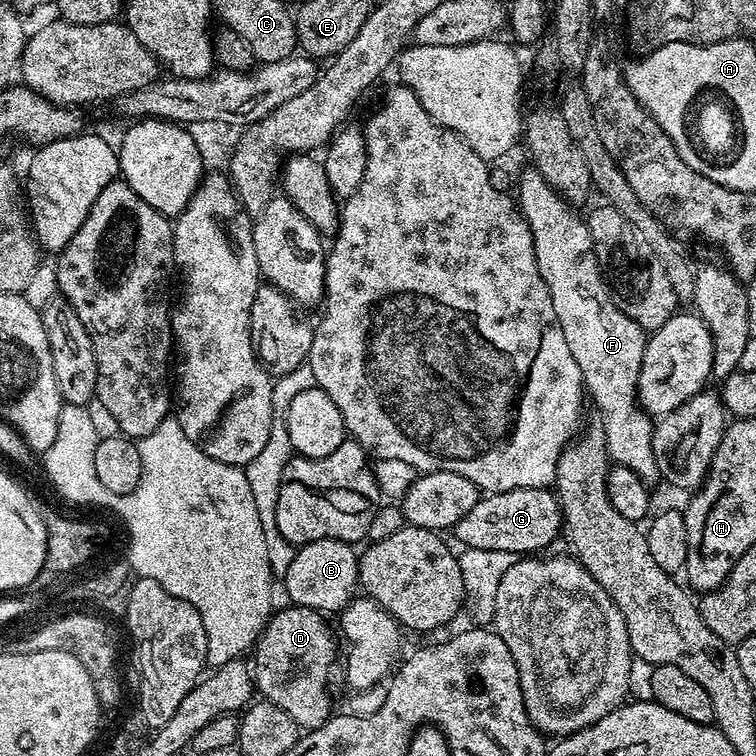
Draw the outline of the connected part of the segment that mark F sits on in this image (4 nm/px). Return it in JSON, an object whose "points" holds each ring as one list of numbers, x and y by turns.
{"points":[[528,166,520,176,520,185,517,186,515,195,518,197,518,207,521,216,528,224,530,234,534,238,534,254,538,258,538,274,542,274,542,282,546,282,546,290,550,290,550,302,554,302,554,314,558,314,558,326,562,326,562,334,566,338,566,346,570,346,570,354,574,354,574,362,578,362,578,370,582,370,582,378,584,379,584,387,587,395,596,403,599,419,604,421,604,433,606,434,606,446,608,447,608,458,612,464,621,464,630,470,634,470,634,474,638,474,638,478,642,478,645,484,655,485,655,480,661,479,658,470,658,462,654,458,654,446,652,445,652,429,654,427,653,417,649,416,643,408,640,407,639,400,636,399,636,387,638,386,638,370,642,370,642,354,646,343,646,333,644,329,638,326,638,322,634,322,630,318,626,318,626,314,622,314,622,310,618,310,618,306,612,300,612,293,609,285,606,283,605,273,600,267,598,258,594,254,594,246,590,238,590,230,587,223,583,219,576,217,577,212,566,200,563,200,555,190,542,178,542,174,537,172,535,168]]}

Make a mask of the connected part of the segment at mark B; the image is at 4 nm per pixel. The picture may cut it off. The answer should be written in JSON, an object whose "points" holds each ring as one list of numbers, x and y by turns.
{"points":[[336,539,309,541,298,552,288,568,282,585,292,603,318,609,325,614,338,614,351,604,359,589,359,555,353,545]]}

